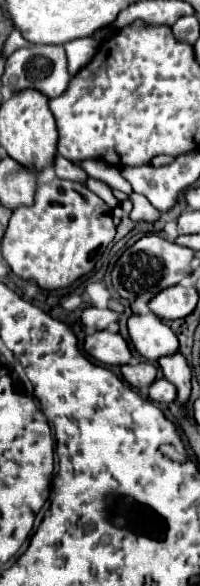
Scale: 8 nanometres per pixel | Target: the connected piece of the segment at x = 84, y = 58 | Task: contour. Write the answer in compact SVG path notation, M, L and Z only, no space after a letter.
M77 38L65 44L67 58L69 58L69 74L77 74L97 52L97 40L93 38Z

